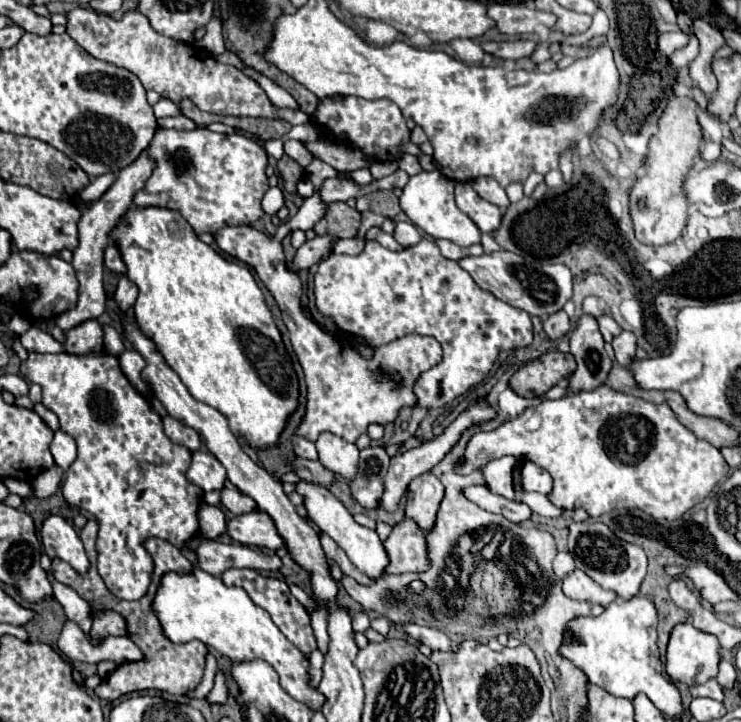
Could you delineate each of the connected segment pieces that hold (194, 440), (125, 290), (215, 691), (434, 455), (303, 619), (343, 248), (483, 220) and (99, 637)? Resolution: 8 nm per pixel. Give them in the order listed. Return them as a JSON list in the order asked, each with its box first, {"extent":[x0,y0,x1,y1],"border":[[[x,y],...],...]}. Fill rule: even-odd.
[{"extent":[163,415,201,451],"border":[[[165,415],[165,417],[163,417],[163,427],[165,427],[165,435],[167,435],[171,441],[181,443],[181,445],[189,447],[191,451],[197,451],[197,449],[201,447],[199,435],[197,435],[191,427],[187,427],[183,421],[179,421],[179,419],[171,417],[171,415]]]},{"extent":[113,277,137,313],"border":[[[121,277],[119,283],[117,283],[117,287],[115,287],[115,293],[113,293],[113,301],[117,303],[119,311],[127,313],[133,307],[135,299],[137,299],[135,285],[131,281],[127,281],[127,277]]]},{"extent":[207,673,227,703],"border":[[[217,673],[215,685],[213,685],[211,693],[207,695],[207,701],[211,701],[211,703],[225,703],[227,701],[227,685],[225,685],[223,673]]]},{"extent":[379,399,495,513],"border":[[[479,399],[473,407],[469,407],[467,411],[463,411],[463,413],[461,413],[439,437],[435,437],[433,441],[425,441],[425,443],[421,443],[419,447],[415,447],[415,449],[411,449],[411,451],[397,453],[397,455],[391,459],[389,471],[387,471],[387,475],[385,475],[385,489],[383,489],[383,495],[381,495],[381,499],[379,499],[379,509],[387,511],[387,513],[397,511],[399,501],[401,501],[401,497],[405,495],[409,483],[415,479],[415,475],[421,475],[421,473],[431,471],[431,469],[445,457],[445,453],[451,449],[451,445],[459,439],[459,435],[461,435],[467,427],[471,427],[471,425],[475,425],[475,423],[483,423],[483,421],[493,419],[493,417],[495,417],[495,411],[485,403],[485,399]]]},{"extent":[221,569,317,659],"border":[[[229,569],[221,575],[223,583],[225,585],[237,585],[237,587],[243,587],[247,591],[247,595],[251,597],[251,601],[259,607],[263,607],[271,619],[275,621],[275,625],[279,625],[279,629],[285,633],[285,637],[309,659],[311,651],[317,649],[317,643],[315,643],[315,635],[313,635],[313,629],[311,629],[311,623],[309,623],[309,613],[305,611],[305,607],[291,595],[289,591],[289,585],[285,583],[285,579],[277,579],[277,577],[263,577],[261,573],[253,571],[253,569]]]},{"extent":[333,237,365,255],"border":[[[353,237],[353,239],[339,239],[333,247],[335,253],[349,253],[349,255],[357,255],[361,253],[365,247],[365,241],[361,237]]]},{"extent":[455,183,501,233],"border":[[[457,183],[455,187],[455,201],[457,207],[469,215],[475,225],[483,231],[483,233],[493,233],[499,227],[501,221],[501,211],[497,205],[481,199],[469,183]]]},{"extent":[91,611,127,643],"border":[[[101,611],[97,613],[97,617],[93,619],[93,627],[91,627],[91,637],[93,641],[101,643],[105,641],[109,635],[125,635],[127,627],[123,617],[119,617],[119,613],[111,613],[111,611]]]}]

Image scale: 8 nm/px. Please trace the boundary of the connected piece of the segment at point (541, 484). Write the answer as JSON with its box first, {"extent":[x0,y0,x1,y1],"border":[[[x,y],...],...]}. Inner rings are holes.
{"extent":[521,461,551,495],"border":[[[531,461],[523,463],[521,477],[523,477],[523,489],[525,491],[537,491],[543,495],[547,495],[551,491],[551,475]]]}

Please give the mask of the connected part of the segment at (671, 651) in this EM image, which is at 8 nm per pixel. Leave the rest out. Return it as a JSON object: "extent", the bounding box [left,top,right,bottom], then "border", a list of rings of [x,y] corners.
{"extent":[665,623,719,687],"border":[[[677,623],[675,629],[671,631],[669,637],[669,647],[667,647],[667,663],[665,671],[675,683],[685,683],[687,687],[701,685],[717,675],[717,665],[719,665],[719,641],[705,633],[695,629],[691,623]]]}

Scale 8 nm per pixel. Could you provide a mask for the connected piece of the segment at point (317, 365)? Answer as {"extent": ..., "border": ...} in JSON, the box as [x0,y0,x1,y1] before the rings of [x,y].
{"extent":[215,225,441,443],"border":[[[239,225],[219,229],[215,241],[227,255],[255,269],[283,313],[283,321],[291,333],[293,351],[303,367],[307,383],[307,411],[295,435],[315,441],[321,431],[331,431],[337,437],[355,443],[357,437],[367,431],[369,423],[393,423],[401,407],[413,407],[417,403],[413,395],[415,377],[441,361],[441,345],[433,337],[407,335],[391,345],[375,349],[373,359],[363,359],[347,341],[339,341],[303,313],[299,275],[287,269],[281,249],[281,239],[285,235],[287,233],[281,231],[275,237],[269,237],[249,225]]]}

